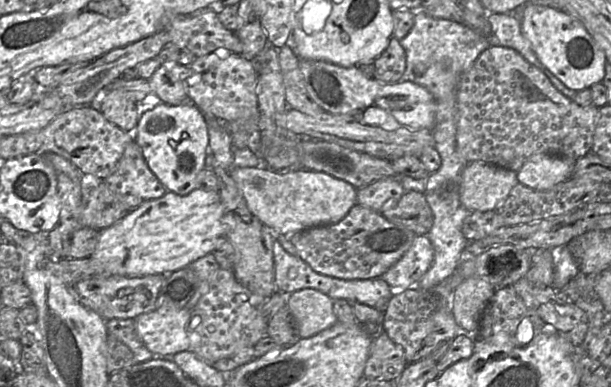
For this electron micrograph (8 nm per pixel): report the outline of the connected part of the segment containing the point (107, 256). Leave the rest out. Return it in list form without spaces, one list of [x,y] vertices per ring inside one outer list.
[[[200,187],[187,195],[167,191],[157,199],[143,202],[129,211],[117,223],[100,230],[99,240],[90,258],[100,264],[99,276],[139,277],[154,274],[167,275],[190,265],[209,254],[226,238],[225,208],[218,191],[207,191]]]

